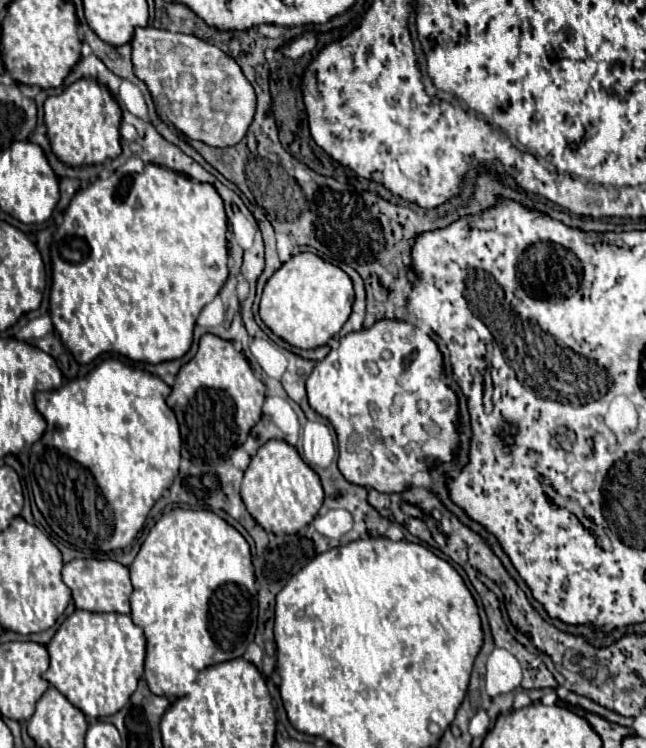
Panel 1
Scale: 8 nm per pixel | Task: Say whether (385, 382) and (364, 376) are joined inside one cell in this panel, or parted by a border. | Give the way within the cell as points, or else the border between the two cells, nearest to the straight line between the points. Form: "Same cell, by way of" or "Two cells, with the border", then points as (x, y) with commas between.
Same cell, by way of (379, 387)

